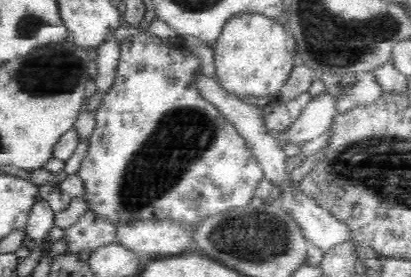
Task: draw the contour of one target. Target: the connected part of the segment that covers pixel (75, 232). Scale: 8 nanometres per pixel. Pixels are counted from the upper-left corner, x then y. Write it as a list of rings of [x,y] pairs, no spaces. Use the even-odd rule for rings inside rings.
[[[86,212],[78,220],[63,231],[62,238],[66,241],[67,249],[62,256],[76,256],[80,252],[92,252],[100,246],[114,243],[117,226],[108,223],[106,219],[96,217],[94,213]]]

